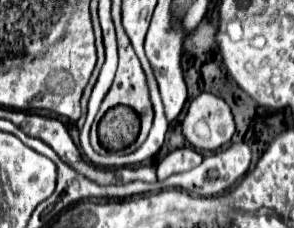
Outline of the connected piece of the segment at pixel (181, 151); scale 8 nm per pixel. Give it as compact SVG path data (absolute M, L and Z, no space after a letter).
M178 148L170 152L160 164L158 164L158 180L164 180L176 172L186 172L196 168L202 162L202 154L192 148Z

